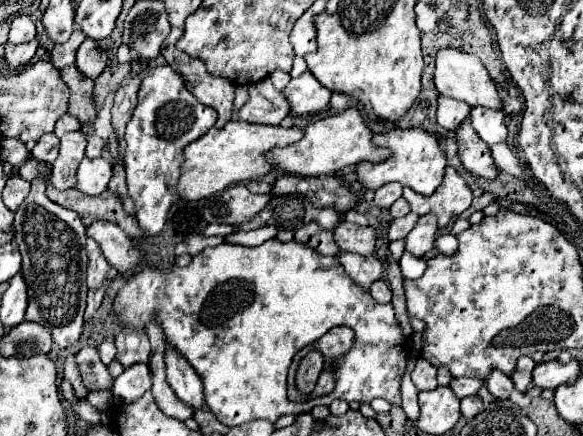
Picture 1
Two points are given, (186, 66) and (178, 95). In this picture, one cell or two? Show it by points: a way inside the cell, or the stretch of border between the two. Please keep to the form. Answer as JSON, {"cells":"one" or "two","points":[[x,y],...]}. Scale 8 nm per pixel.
{"cells":"two","points":[[167,64],[173,68],[175,73],[179,73],[183,77],[186,88],[193,93],[199,100],[199,103],[204,105]]}

